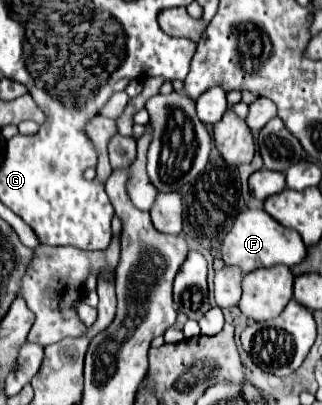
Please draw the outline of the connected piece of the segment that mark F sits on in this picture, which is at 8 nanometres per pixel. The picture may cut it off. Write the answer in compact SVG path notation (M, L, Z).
M246 209L236 219L232 229L222 241L222 261L226 265L238 265L244 273L250 273L258 267L272 267L272 265L296 265L306 257L306 245L302 237L284 225L278 225L264 209Z

